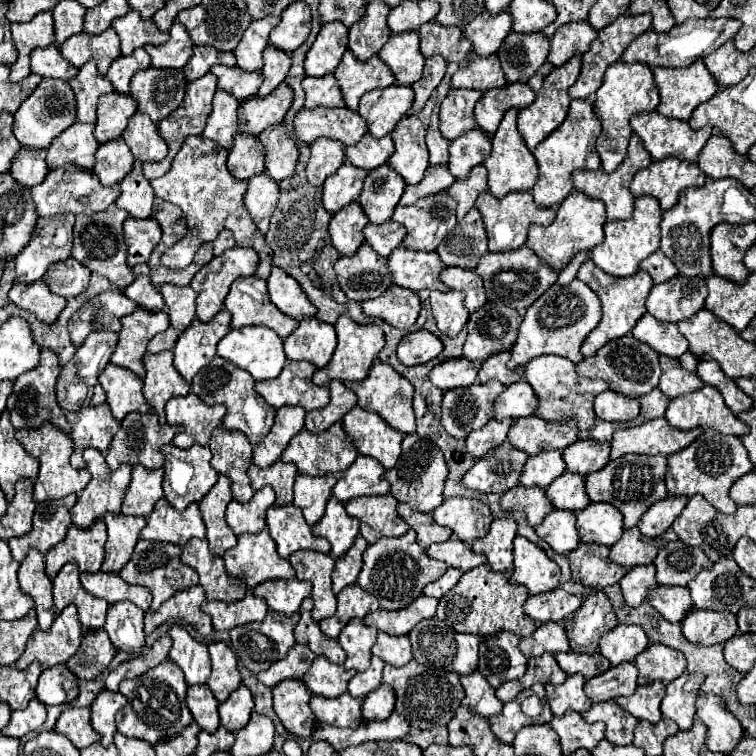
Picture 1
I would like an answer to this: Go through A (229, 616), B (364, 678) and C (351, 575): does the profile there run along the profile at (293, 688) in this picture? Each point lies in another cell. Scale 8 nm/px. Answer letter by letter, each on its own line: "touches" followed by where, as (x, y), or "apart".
A: apart
B: apart
C: apart

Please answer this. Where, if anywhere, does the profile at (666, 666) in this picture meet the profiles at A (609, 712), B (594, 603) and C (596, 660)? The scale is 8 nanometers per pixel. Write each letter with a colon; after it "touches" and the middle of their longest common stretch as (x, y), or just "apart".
A: apart
B: apart
C: apart

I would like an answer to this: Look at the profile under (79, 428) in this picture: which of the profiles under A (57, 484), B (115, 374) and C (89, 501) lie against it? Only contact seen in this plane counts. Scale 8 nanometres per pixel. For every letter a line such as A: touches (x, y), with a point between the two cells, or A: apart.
A: touches (71, 455)
B: touches (111, 412)
C: touches (91, 447)

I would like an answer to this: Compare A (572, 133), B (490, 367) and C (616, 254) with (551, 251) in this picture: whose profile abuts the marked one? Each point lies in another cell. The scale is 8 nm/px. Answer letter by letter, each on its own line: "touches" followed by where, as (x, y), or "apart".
A: touches (564, 199)
B: apart
C: touches (604, 237)

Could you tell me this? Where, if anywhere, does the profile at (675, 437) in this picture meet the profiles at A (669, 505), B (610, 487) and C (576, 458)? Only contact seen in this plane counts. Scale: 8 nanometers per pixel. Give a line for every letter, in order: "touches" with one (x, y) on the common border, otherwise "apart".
A: apart
B: touches (639, 453)
C: touches (610, 451)

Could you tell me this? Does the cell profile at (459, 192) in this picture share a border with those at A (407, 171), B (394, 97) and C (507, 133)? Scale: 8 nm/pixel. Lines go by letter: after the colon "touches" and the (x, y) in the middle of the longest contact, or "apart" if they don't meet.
A: apart
B: apart
C: touches (486, 176)

